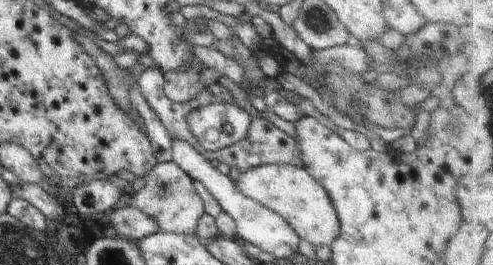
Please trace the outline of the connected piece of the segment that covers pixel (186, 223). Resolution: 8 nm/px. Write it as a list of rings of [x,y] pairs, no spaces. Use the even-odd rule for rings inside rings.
[[[173,162],[157,163],[144,174],[143,188],[138,192],[130,192],[130,201],[126,206],[142,210],[142,214],[150,216],[158,224],[162,233],[195,235],[205,209],[192,181]]]

